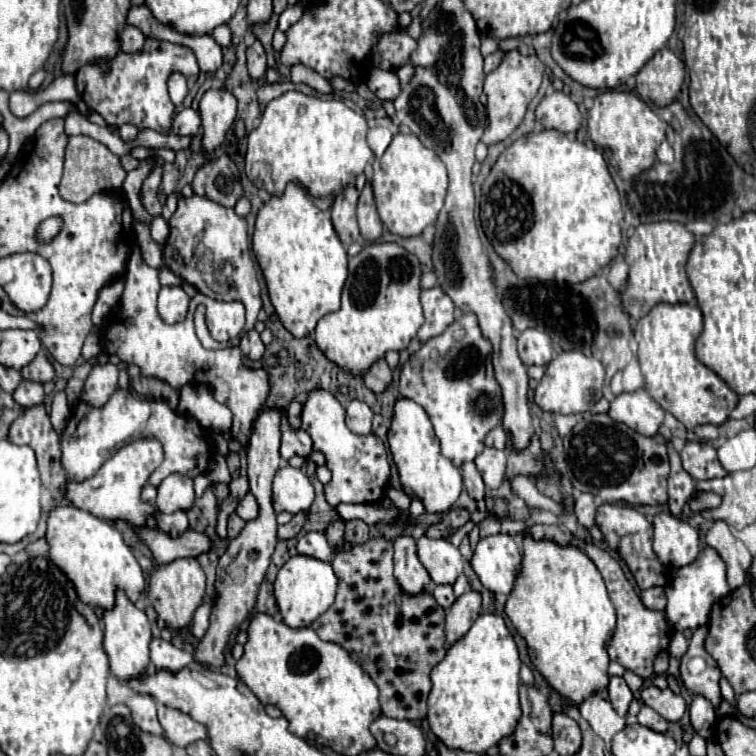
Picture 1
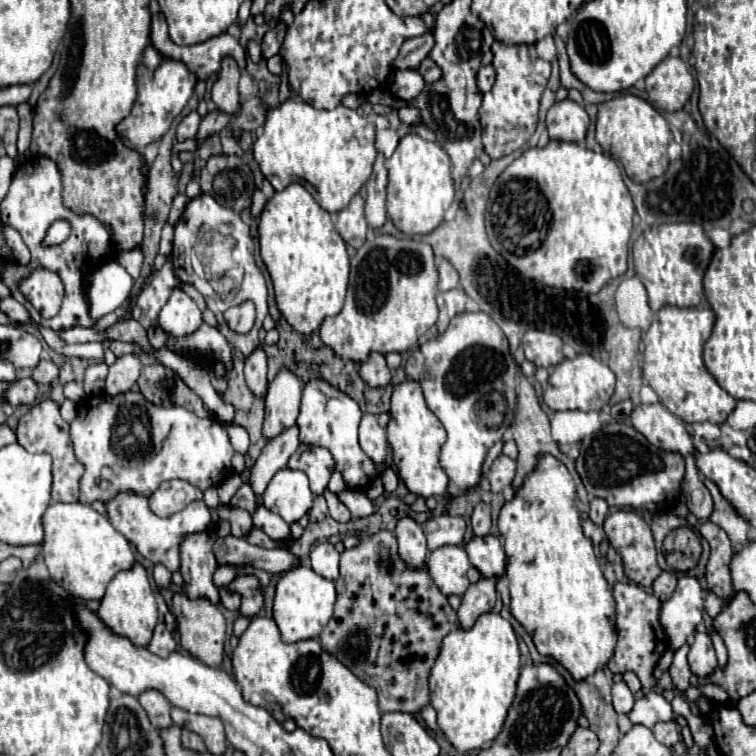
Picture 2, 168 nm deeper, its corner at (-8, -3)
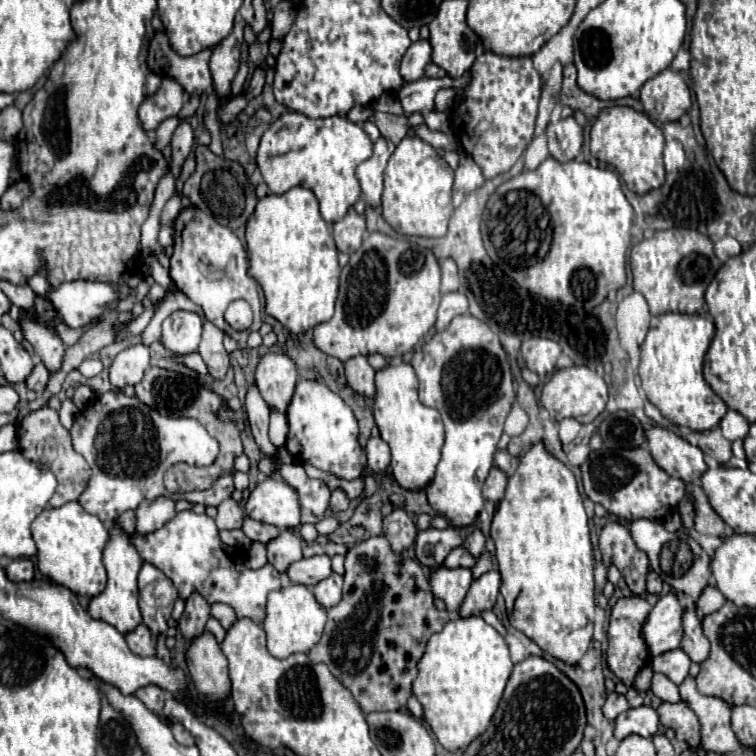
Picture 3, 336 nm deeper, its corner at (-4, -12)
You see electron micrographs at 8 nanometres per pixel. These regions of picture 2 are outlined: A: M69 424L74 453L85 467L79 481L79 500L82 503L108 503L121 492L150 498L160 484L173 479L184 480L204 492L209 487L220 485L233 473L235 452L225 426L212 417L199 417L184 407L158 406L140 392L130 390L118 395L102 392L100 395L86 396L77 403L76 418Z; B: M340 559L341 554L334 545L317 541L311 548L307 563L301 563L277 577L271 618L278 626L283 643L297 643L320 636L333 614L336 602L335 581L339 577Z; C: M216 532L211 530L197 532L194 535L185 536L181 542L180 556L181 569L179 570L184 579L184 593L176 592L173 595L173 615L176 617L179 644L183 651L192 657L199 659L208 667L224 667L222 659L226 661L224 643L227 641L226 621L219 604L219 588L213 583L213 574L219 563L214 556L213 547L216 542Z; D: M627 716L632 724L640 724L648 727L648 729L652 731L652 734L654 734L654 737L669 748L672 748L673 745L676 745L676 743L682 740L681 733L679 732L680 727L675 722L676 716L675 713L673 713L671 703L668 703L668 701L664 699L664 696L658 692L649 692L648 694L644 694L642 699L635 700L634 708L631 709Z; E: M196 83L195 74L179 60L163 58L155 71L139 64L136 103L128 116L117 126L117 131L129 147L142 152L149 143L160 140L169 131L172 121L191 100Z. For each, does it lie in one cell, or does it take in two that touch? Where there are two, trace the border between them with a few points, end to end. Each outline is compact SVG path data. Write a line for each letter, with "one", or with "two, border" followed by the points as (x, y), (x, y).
A: one
B: two, border (307, 562), (315, 572), (334, 582)
C: two, border (184, 593), (193, 599), (206, 598), (218, 606)
D: two, border (674, 720), (660, 721), (650, 729)
E: one

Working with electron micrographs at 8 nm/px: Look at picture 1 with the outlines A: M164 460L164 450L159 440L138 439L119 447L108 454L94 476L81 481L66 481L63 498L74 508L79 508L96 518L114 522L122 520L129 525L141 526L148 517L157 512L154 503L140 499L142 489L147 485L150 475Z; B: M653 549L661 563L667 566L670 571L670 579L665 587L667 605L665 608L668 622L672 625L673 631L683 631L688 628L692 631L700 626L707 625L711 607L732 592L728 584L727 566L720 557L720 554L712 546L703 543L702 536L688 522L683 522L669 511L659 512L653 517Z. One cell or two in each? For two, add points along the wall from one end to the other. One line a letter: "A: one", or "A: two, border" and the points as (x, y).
A: one
B: two, border (704, 544), (689, 563), (670, 572)

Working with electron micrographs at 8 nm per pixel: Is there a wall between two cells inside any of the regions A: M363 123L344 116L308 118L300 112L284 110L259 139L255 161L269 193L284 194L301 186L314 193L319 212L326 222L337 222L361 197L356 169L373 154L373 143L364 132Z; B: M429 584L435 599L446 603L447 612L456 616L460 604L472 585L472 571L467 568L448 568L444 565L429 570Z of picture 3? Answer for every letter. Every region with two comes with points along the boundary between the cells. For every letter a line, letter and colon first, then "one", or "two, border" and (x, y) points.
A: one
B: one

